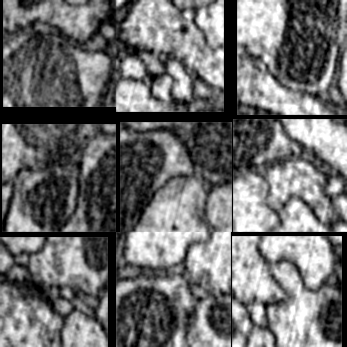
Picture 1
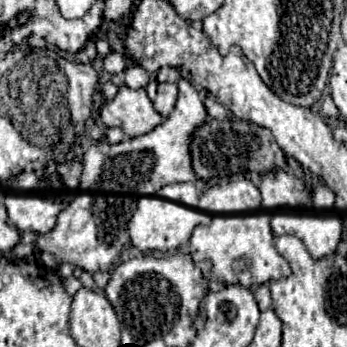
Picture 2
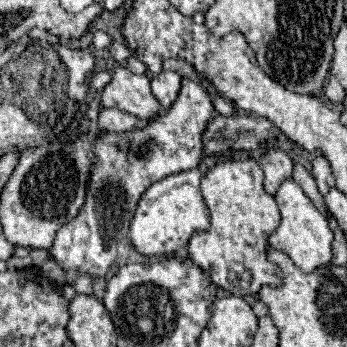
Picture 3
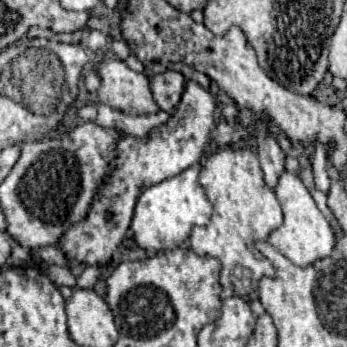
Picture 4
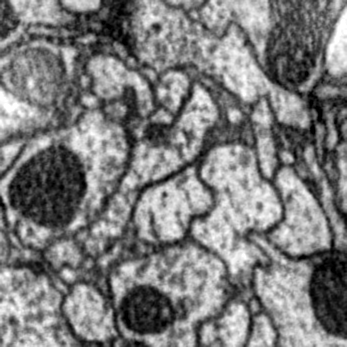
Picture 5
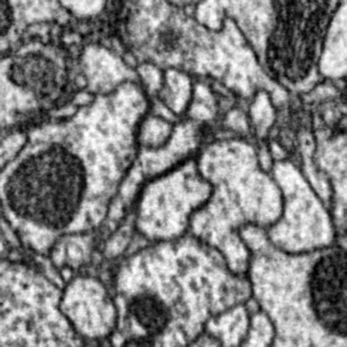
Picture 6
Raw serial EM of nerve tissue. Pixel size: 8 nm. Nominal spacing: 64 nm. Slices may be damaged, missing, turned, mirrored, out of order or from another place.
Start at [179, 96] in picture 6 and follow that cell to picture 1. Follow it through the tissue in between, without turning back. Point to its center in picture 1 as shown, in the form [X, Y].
[162, 86]

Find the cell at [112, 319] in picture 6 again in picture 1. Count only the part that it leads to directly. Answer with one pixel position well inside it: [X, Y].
[86, 346]

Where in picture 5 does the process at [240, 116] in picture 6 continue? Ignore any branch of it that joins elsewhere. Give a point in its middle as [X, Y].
[234, 115]

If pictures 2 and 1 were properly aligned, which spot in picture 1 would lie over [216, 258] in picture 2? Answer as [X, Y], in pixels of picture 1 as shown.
[213, 269]

